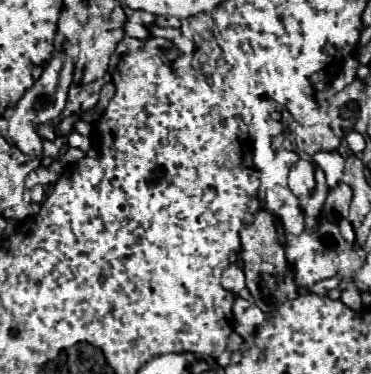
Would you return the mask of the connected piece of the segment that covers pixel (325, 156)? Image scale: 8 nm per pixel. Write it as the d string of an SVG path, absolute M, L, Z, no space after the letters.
M320 151L312 157L312 161L322 169L324 177L326 177L326 185L334 187L344 171L344 159L338 153L328 153L328 151Z

